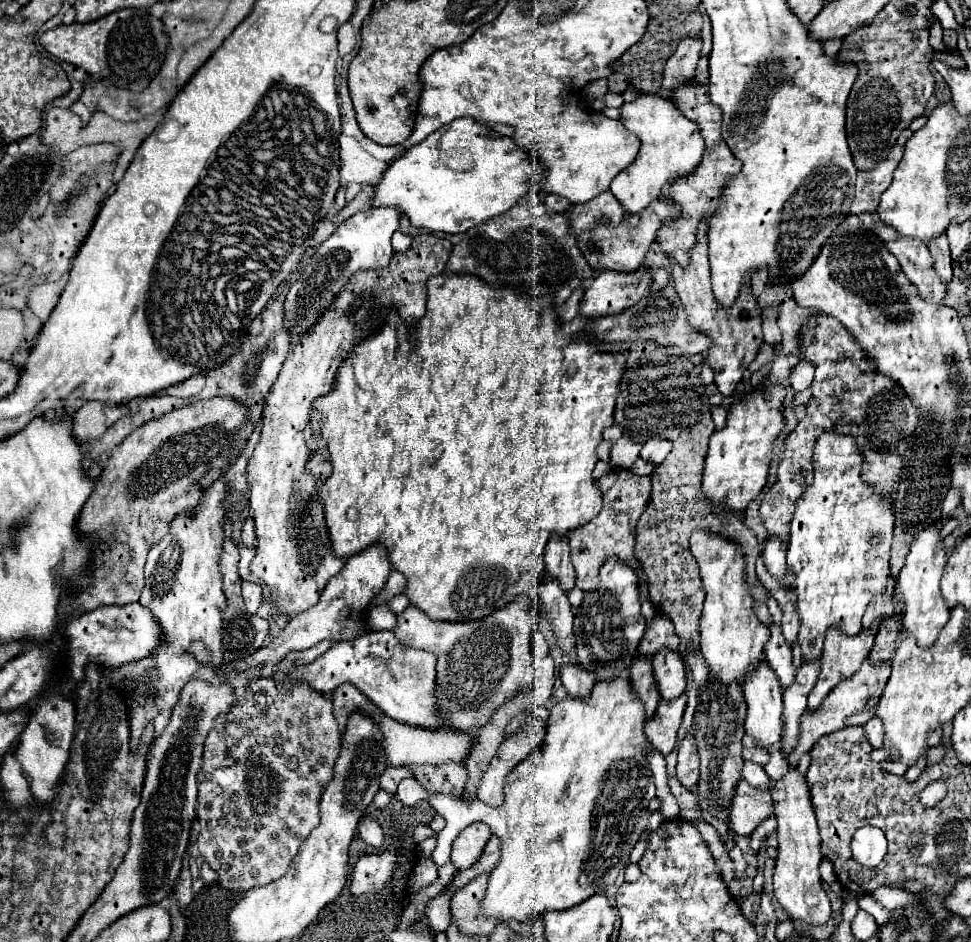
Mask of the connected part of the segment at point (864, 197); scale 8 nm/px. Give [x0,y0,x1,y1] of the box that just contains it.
[850,143,904,215]

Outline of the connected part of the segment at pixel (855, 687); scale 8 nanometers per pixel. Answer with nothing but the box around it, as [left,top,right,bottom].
[786,659,890,767]

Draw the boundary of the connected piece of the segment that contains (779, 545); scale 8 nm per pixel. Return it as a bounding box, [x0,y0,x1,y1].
[762,537,788,581]

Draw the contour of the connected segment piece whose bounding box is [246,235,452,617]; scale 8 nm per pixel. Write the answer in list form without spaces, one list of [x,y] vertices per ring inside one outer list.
[[[418,235],[408,253],[394,253],[390,265],[382,271],[356,271],[350,283],[334,297],[334,303],[314,323],[314,329],[308,329],[296,339],[278,379],[264,397],[262,435],[248,461],[246,475],[250,491],[248,507],[252,505],[250,511],[258,541],[250,571],[264,581],[278,609],[288,617],[316,605],[330,577],[344,567],[344,559],[338,559],[332,551],[324,521],[324,503],[316,499],[316,479],[304,469],[312,455],[304,439],[304,429],[314,401],[332,389],[334,375],[350,349],[380,331],[390,307],[396,307],[408,325],[418,323],[426,313],[426,281],[430,275],[444,271],[450,251],[452,243],[448,239]]]

